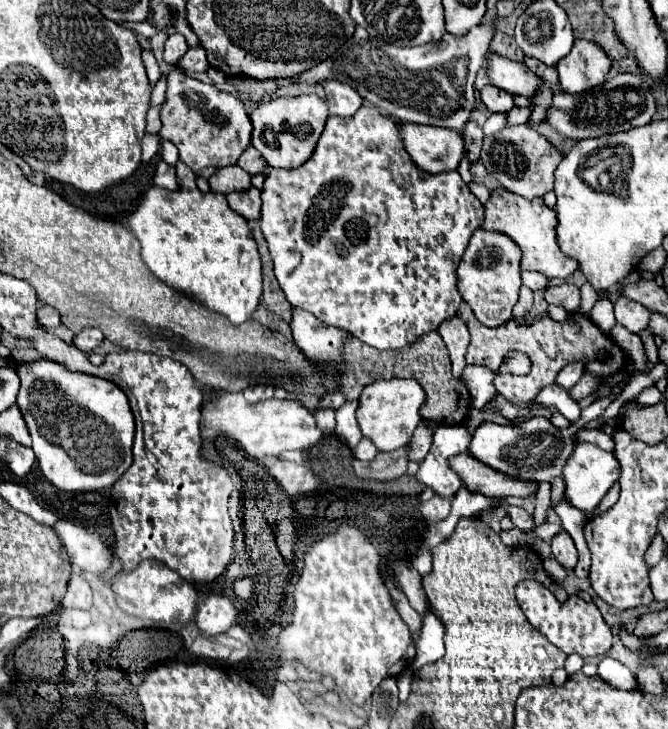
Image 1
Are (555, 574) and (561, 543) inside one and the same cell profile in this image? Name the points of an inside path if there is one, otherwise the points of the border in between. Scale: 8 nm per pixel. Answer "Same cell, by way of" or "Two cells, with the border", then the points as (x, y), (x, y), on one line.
Two cells, with the border (549, 555), (551, 557), (554, 557), (567, 570)

